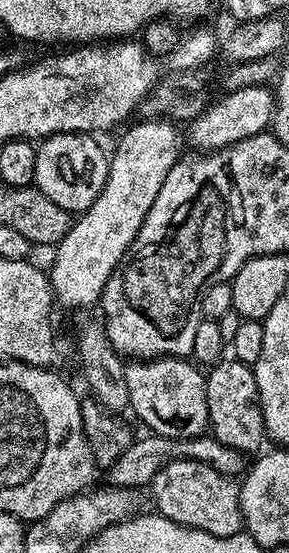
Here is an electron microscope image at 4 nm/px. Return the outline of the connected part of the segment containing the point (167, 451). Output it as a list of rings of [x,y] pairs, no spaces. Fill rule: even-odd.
[[[154,434],[144,435],[144,440],[136,439],[127,447],[125,454],[117,458],[117,462],[106,473],[106,483],[112,488],[133,488],[143,490],[151,483],[151,479],[157,474],[157,470],[165,467],[174,460],[192,460],[193,462],[205,462],[211,464],[217,474],[239,478],[246,473],[249,467],[248,453],[241,450],[233,450],[233,446],[225,446],[214,436],[204,434],[193,438],[165,438]]]

